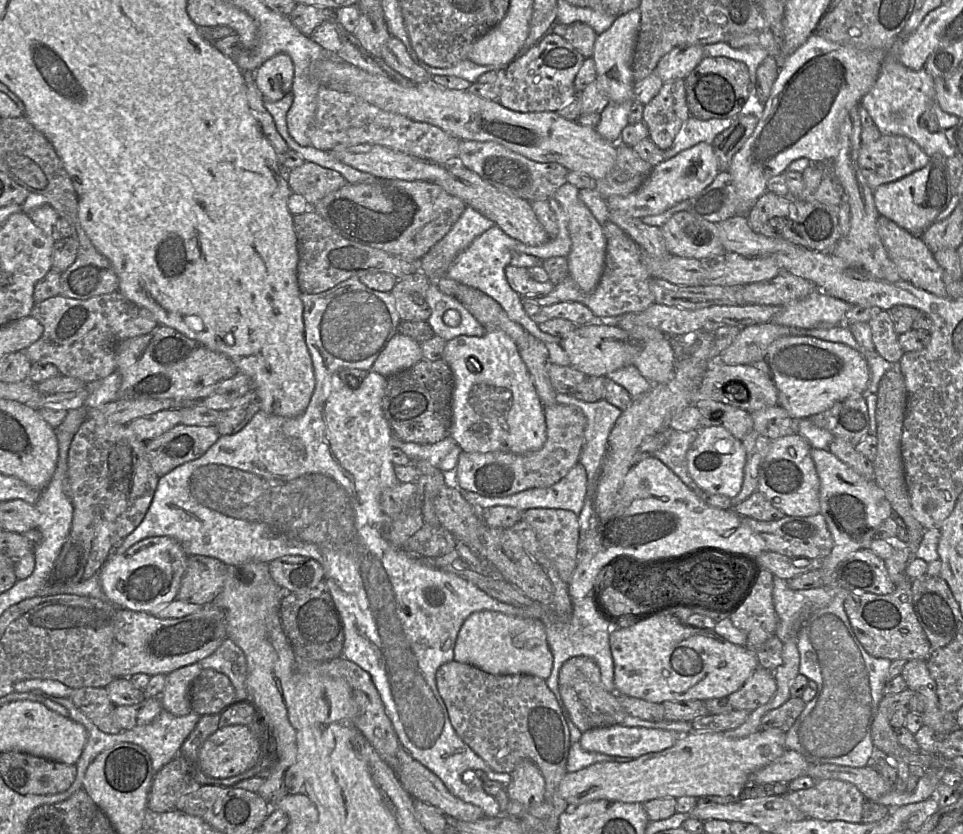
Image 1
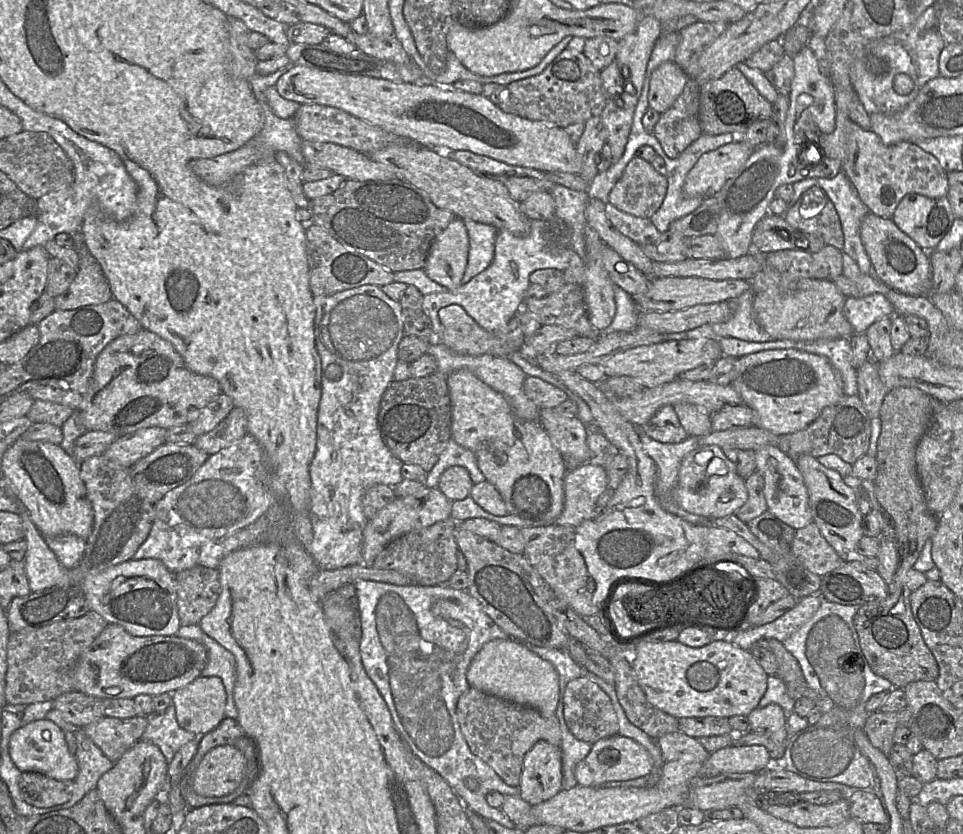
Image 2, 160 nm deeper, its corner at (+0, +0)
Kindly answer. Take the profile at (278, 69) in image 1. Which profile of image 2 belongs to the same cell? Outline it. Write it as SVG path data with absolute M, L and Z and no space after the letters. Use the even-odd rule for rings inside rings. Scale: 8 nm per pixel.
M289 64L275 85L278 93L302 104L339 108L372 125L409 138L421 146L450 151L467 150L509 165L544 172L579 174L582 160L563 128L503 112L481 94L463 92L436 83L417 85L364 75L319 70Z

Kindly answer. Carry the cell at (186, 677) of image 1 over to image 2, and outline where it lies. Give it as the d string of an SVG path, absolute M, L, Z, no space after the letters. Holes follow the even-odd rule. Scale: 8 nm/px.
M198 676L171 693L178 725L198 736L215 729L225 718L226 692L216 676Z

